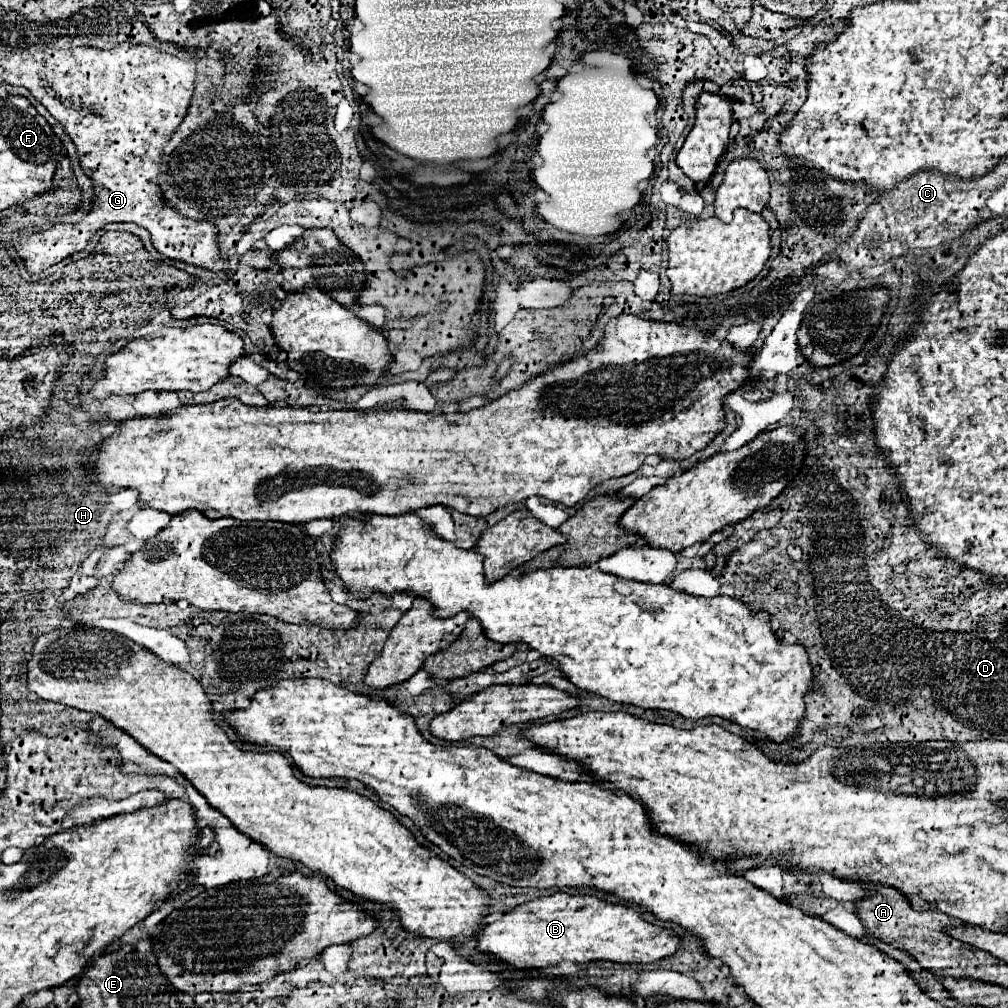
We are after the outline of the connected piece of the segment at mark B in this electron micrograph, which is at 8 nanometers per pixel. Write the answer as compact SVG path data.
M565 892L541 896L511 908L477 932L477 952L493 956L511 970L547 968L563 960L575 964L595 960L621 964L657 962L671 956L677 948L677 936L669 936L665 928L647 924L631 906L611 904L597 896L569 896Z

